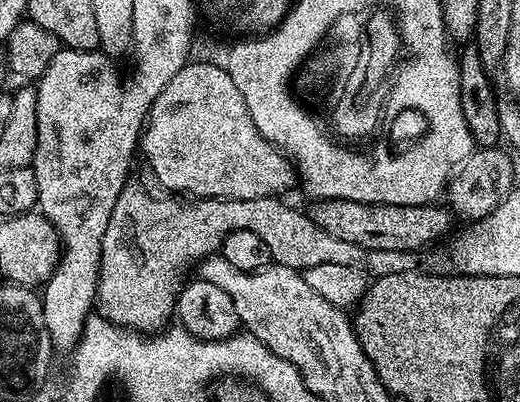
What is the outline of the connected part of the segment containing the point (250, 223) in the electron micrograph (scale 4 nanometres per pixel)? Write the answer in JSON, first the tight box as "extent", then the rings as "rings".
{"extent":[96,183,420,335],"rings":[[[128,183],[112,207],[112,216],[108,218],[108,228],[104,230],[102,244],[102,262],[98,276],[98,299],[96,309],[101,316],[108,318],[114,325],[143,335],[154,335],[167,328],[166,320],[176,313],[178,295],[182,291],[186,268],[197,266],[208,257],[215,256],[221,250],[224,239],[234,231],[252,231],[262,240],[272,258],[273,264],[289,269],[304,271],[320,263],[336,263],[339,267],[356,267],[365,271],[371,278],[384,275],[396,275],[415,268],[420,259],[418,253],[404,251],[376,251],[365,249],[356,243],[344,243],[336,235],[328,235],[316,223],[312,223],[309,212],[293,209],[281,196],[261,197],[260,199],[220,199],[204,197],[201,199],[183,199],[178,195],[157,197],[135,183]]]}

